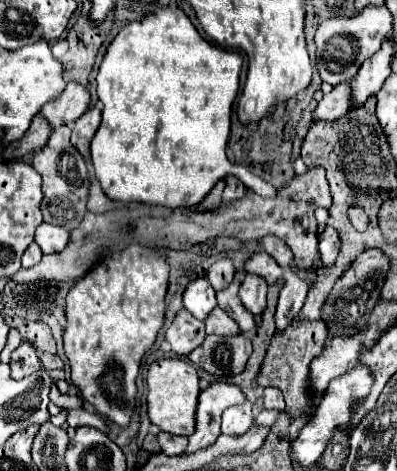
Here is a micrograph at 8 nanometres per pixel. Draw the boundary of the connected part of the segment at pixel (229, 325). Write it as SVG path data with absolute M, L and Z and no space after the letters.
M216 307L206 319L206 333L208 335L226 335L226 337L230 337L230 335L240 333L240 327L230 315L226 315L226 311Z

